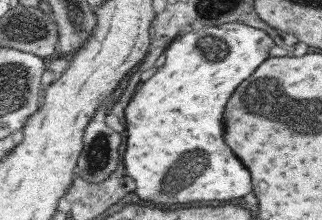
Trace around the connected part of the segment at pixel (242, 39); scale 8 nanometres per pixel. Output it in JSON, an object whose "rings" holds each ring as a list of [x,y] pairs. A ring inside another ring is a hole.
{"rings":[[[243,22],[196,27],[191,32],[171,42],[171,46],[165,50],[163,66],[157,68],[157,72],[135,92],[129,106],[124,108],[127,121],[127,148],[125,156],[123,156],[123,164],[125,165],[125,174],[135,181],[137,190],[134,192],[137,192],[137,196],[141,200],[149,200],[149,202],[155,202],[155,204],[189,204],[189,202],[211,202],[211,200],[235,200],[235,198],[243,198],[245,194],[251,192],[249,172],[245,170],[241,160],[235,158],[235,154],[231,152],[231,148],[223,140],[223,132],[225,132],[225,128],[223,128],[223,110],[225,110],[225,104],[229,100],[229,94],[233,94],[237,86],[240,86],[241,82],[247,80],[249,76],[252,76],[255,70],[269,58],[269,49],[274,45],[273,40],[269,38],[264,30],[247,26]]]}

